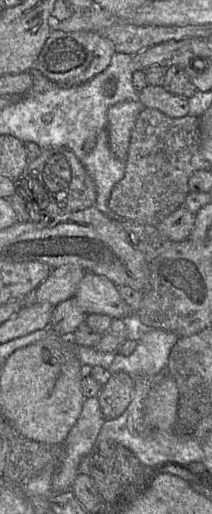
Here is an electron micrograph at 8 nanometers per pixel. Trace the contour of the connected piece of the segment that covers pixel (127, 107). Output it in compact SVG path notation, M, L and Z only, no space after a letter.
M135 101L119 102L111 106L107 113L107 133L111 151L125 161L132 128L138 114L143 110Z

